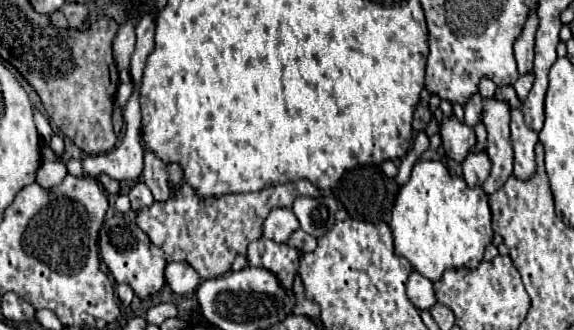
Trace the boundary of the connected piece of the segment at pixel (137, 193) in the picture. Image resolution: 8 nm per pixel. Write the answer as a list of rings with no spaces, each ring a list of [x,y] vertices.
[[[137,182],[137,184],[131,186],[131,190],[129,190],[129,200],[131,200],[131,208],[133,208],[133,210],[139,210],[139,208],[145,208],[147,204],[153,202],[153,194],[151,194],[151,190],[147,188],[145,182]]]

